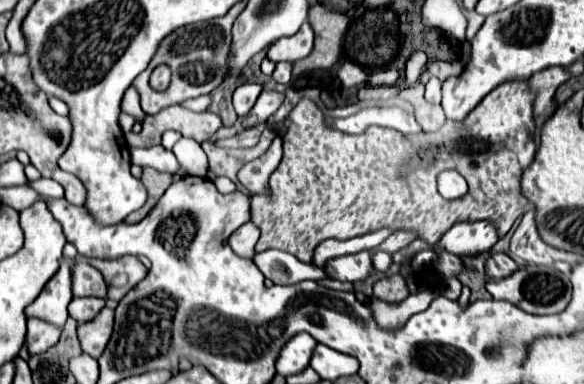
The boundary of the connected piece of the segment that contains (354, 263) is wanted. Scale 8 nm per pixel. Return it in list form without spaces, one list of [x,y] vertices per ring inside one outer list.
[[[369,251],[343,255],[331,259],[331,263],[325,265],[325,271],[339,281],[365,281],[373,273],[373,259]]]

